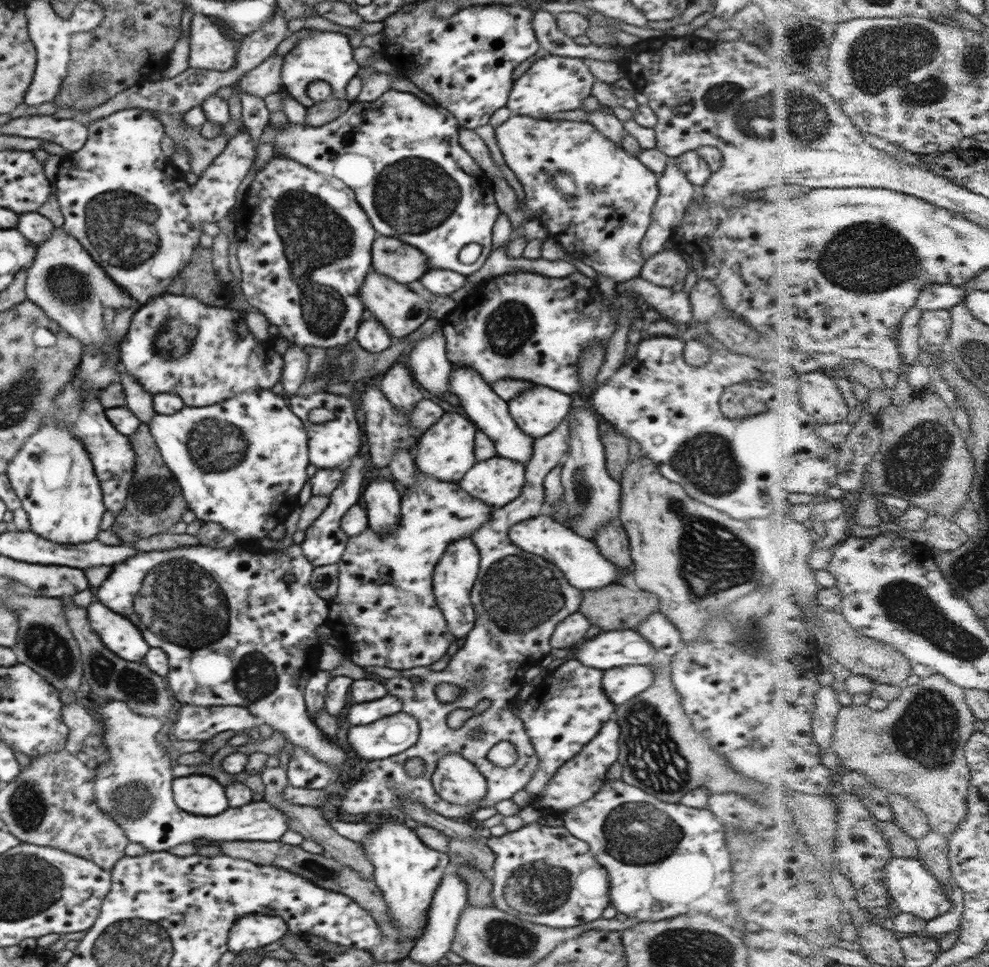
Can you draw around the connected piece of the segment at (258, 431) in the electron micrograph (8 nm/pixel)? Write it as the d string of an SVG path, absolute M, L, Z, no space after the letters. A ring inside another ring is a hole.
M259 388L254 392L241 392L218 404L211 404L203 407L184 405L178 412L171 415L154 413L154 416L149 420L147 425L151 435L154 437L163 461L180 485L184 500L198 519L205 522L221 524L226 530L233 532L234 536L237 536L239 540L246 541L247 539L253 539L258 541L259 539L268 536L270 530L276 528L278 524L283 523L284 518L288 516L288 513L296 508L296 506L299 506L299 492L306 482L306 468L308 468L308 465L310 464L309 451L307 448L308 437L303 422L292 412L292 410L290 410L286 396L276 395L275 393L272 393L270 389L262 390Z

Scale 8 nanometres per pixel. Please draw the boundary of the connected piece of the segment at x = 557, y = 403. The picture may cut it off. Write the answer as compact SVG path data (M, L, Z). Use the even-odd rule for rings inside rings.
M534 384L531 389L509 400L510 416L528 436L535 439L550 434L565 420L572 407L569 394Z

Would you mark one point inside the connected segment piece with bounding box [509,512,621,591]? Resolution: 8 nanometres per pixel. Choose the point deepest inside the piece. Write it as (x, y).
(579, 558)

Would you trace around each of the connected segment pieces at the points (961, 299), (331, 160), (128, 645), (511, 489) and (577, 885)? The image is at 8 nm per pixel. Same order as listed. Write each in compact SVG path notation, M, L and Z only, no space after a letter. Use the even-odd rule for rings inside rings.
M934 283L925 288L918 300L917 307L922 311L941 309L953 311L958 304L965 303L969 293L965 286Z
M390 89L377 98L374 102L352 102L347 111L344 111L336 120L332 120L317 127L311 127L303 124L294 124L290 121L284 126L278 127L271 124L268 128L274 130L274 152L281 152L286 158L295 160L299 164L305 165L307 168L314 170L331 178L336 183L345 186L348 190L354 192L356 201L360 204L364 213L368 216L372 227L376 230L377 236L393 237L400 240L410 247L414 247L424 253L427 258L428 270L442 269L451 270L464 276L468 276L476 272L486 262L488 255L492 251L492 229L494 221L501 214L494 198L492 182L487 178L483 171L475 164L475 160L460 146L459 129L456 117L439 105L426 105L422 99L410 92L398 91ZM476 243L482 247L482 253L478 259L472 264L464 264L458 259L458 254L464 246Z
M97 600L87 611L92 630L98 633L110 652L126 662L143 662L150 647L135 624Z
M494 456L477 461L458 483L471 497L496 508L518 498L524 481L524 464Z
M525 824L520 830L500 837L492 835L484 840L495 854L491 899L493 906L514 914L526 922L551 928L571 928L581 922L592 922L602 917L602 912L611 904L609 899L609 876L607 870L591 855L589 844L572 836L563 826Z

